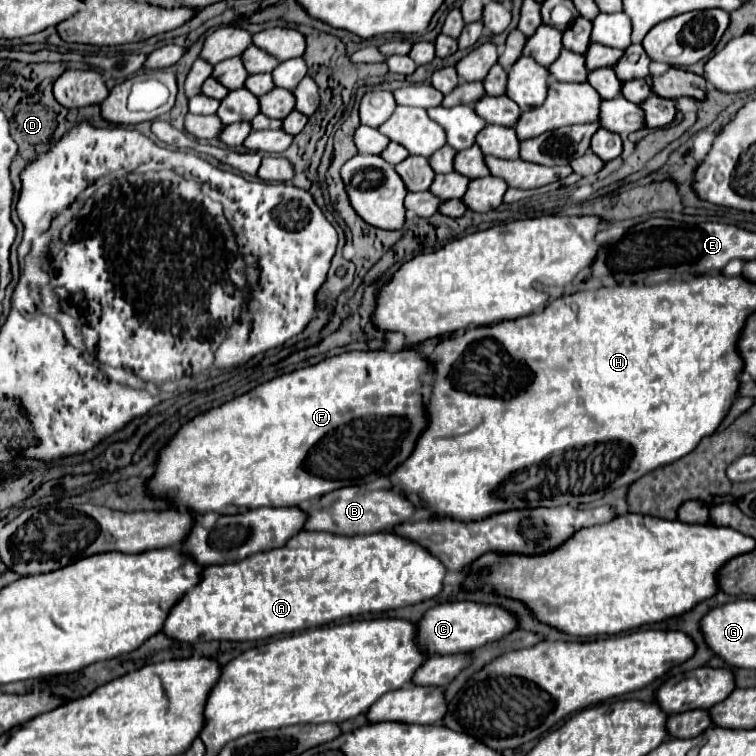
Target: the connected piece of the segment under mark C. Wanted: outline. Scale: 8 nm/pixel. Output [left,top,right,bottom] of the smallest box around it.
[418,600,518,654]

